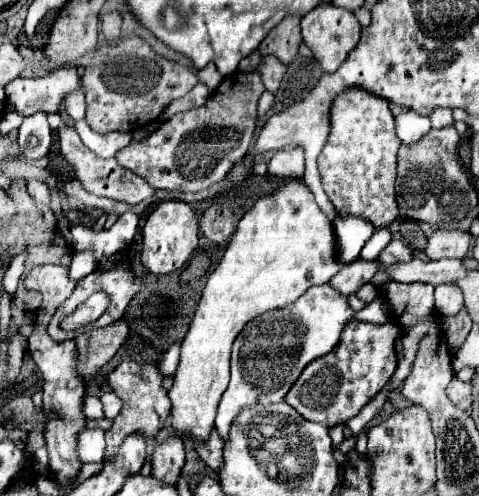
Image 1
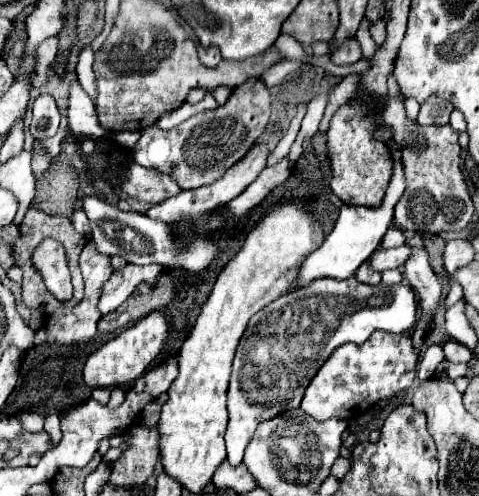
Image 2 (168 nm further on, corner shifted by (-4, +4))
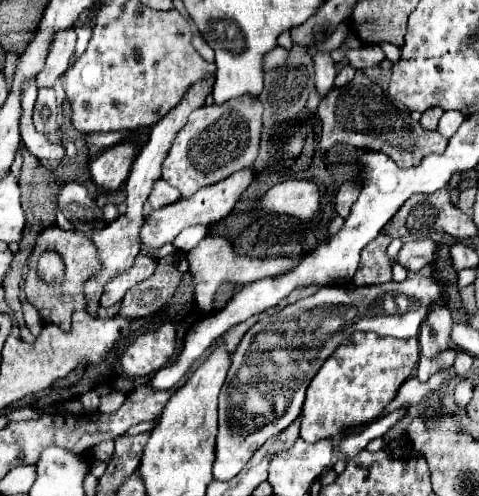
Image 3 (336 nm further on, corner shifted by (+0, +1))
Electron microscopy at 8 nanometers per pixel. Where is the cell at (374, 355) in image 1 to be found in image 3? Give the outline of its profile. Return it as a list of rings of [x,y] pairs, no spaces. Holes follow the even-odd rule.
[[[352,334],[348,336],[324,362],[316,378],[312,378],[306,402],[302,408],[300,436],[306,442],[318,442],[334,438],[350,428],[374,422],[380,412],[394,400],[398,388],[414,374],[414,366],[420,358],[420,346],[416,338],[396,340],[380,338],[378,334]]]

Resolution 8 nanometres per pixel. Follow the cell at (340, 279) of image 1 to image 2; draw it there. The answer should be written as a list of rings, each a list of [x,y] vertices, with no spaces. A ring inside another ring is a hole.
[[[398,247],[398,249],[376,249],[376,255],[372,255],[372,259],[368,259],[368,265],[374,271],[386,271],[386,269],[398,269],[404,265],[404,261],[408,259],[410,249]]]

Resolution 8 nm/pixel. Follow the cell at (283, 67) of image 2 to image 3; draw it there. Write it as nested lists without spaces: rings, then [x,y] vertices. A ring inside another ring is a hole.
[[[374,46],[374,50],[348,50],[346,58],[352,64],[352,68],[356,68],[356,70],[374,68],[382,60],[386,60],[386,56],[384,56],[384,52],[382,52],[380,46]]]

